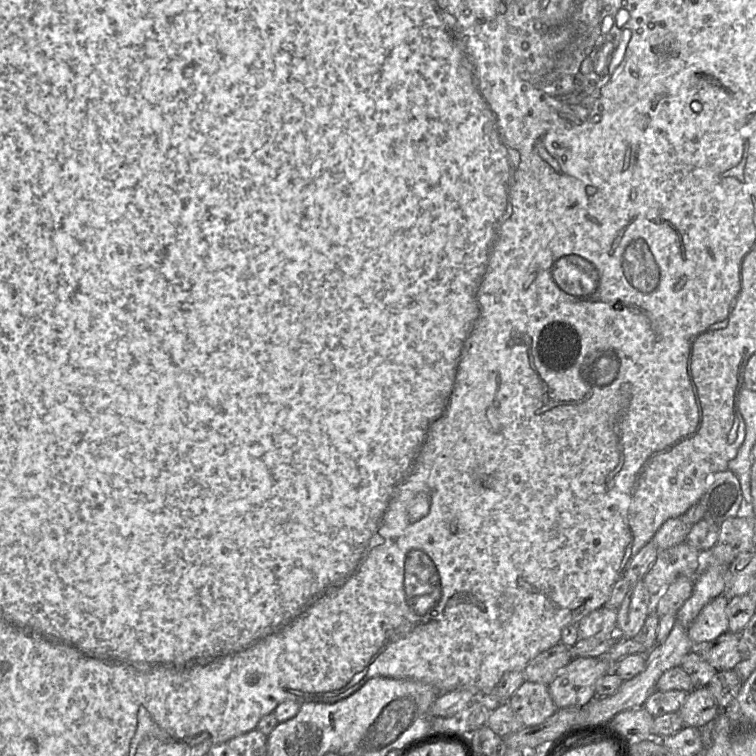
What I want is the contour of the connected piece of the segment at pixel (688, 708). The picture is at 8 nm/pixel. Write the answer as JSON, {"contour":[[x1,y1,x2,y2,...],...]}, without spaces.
{"contour":[[707,686,688,692,684,704,677,713,686,727,701,727,712,721,721,711,716,698]]}

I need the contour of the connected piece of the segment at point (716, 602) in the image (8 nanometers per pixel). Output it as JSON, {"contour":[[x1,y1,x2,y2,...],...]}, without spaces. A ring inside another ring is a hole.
{"contour":[[722,594,702,608,688,629,688,637,695,645,710,642,728,631,728,601,729,597]]}

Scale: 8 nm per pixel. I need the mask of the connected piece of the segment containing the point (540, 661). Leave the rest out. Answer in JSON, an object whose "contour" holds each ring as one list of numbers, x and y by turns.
{"contour":[[560,642,529,661,523,670,525,681,549,684,571,660,569,647]]}

